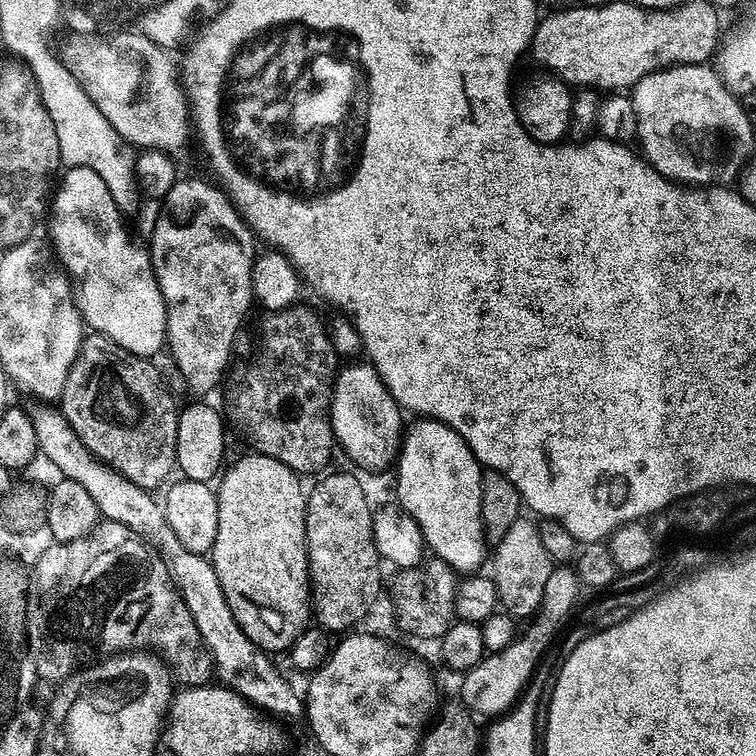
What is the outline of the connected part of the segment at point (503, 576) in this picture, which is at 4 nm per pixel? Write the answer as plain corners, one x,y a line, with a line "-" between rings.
527,518
516,520
514,526
502,534
493,552
496,553
490,556
490,575
498,590
499,607
513,618
535,617
540,610
542,590
546,590
546,582
554,579
554,561
546,554
546,546
542,546
539,527

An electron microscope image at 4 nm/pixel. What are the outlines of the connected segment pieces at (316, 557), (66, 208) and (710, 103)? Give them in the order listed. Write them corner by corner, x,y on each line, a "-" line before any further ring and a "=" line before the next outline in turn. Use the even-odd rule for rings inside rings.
331,472
321,475
307,493
308,579
312,582
315,623
317,620
319,627
329,633
344,634
355,629
355,624
375,606
380,596
382,561
372,529
374,508
368,505
359,478
348,472
=
89,168
67,169
51,201
50,220
51,216
52,240
50,239
50,244
57,261
78,285
74,295
85,325
93,333
110,338
130,354
145,358
155,357
155,352
159,348
163,349
166,344
168,308
164,304
156,275
152,269
152,253
145,245
143,248
138,241
132,240
127,226
124,225
125,217
114,202
106,182
102,182
102,178
98,178
98,174
94,174
94,170
=
680,64
651,72
631,89
630,99
641,153
668,180
688,186
726,184
751,157
754,130
750,118
711,65

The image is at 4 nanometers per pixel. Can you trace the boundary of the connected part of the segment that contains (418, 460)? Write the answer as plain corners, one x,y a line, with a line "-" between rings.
420,418
415,421
417,424
407,429
403,433
402,443
398,448
398,463
395,465
394,473
396,472
396,496
395,499
398,501
399,507
403,513
408,515
410,519
418,524
423,536
423,543
426,545
427,551
435,557
437,560
446,562
452,568
452,571
457,574
476,574
481,571
480,568
485,567
486,564
486,552
484,556
484,548
486,549
486,537
484,535
484,523
480,515
482,514
482,490
480,489
480,478
482,475
482,465
477,460
474,453
470,450
470,446
464,439
462,439
455,430
452,429
448,424
443,424
437,420
429,420
427,418

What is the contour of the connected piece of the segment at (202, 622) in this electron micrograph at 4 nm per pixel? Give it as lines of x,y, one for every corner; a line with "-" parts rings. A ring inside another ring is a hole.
32,402
34,404
27,405
26,411
28,417
34,422
34,434
38,437
38,446
40,447
39,455
45,456
54,467
60,471
59,475
65,480
73,480
78,482
78,486
83,486
90,498
94,498
94,506
98,506
101,517
104,520
113,520
134,530
143,536
148,542
160,552
171,573
180,596
186,602
190,613
194,616
198,632
200,632
204,645
212,655
215,671
217,672
219,681
237,692
242,698
246,698
257,708
265,710
270,714
280,716
296,716
305,711
305,701
302,699
301,693
298,694
282,677
276,673
276,668
271,664
269,653
264,652
254,642
250,642
250,638
246,638
246,634
238,626
238,622
234,618
234,614
230,614
230,606
226,602
226,594
222,594
222,586
218,582
218,574
214,574
214,566
211,559
207,555
199,556
190,550
186,550
186,546
182,546
182,542
178,542
178,534
174,534
174,530
170,530
170,522
164,513
163,503
158,499
155,500
153,493
149,489
138,486
134,482
130,482
122,473
115,472
108,464
103,462
94,455
90,449
82,442
82,438
78,438
78,434
74,434
74,426
70,426
70,422
65,418
64,413
59,407
53,406
48,402

